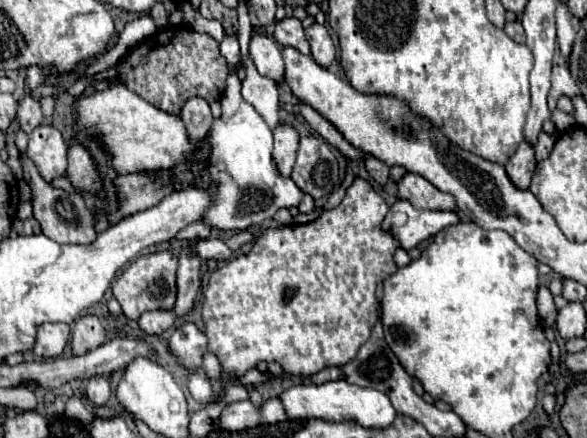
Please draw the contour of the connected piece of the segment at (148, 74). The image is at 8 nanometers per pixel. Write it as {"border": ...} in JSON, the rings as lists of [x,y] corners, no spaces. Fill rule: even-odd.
{"border":[[[184,26],[158,30],[134,48],[118,68],[120,78],[116,82],[126,84],[132,92],[168,114],[178,114],[182,104],[192,96],[202,96],[208,102],[220,98],[226,90],[226,78],[230,74],[230,64],[220,54],[218,40],[210,34],[198,34]]]}

